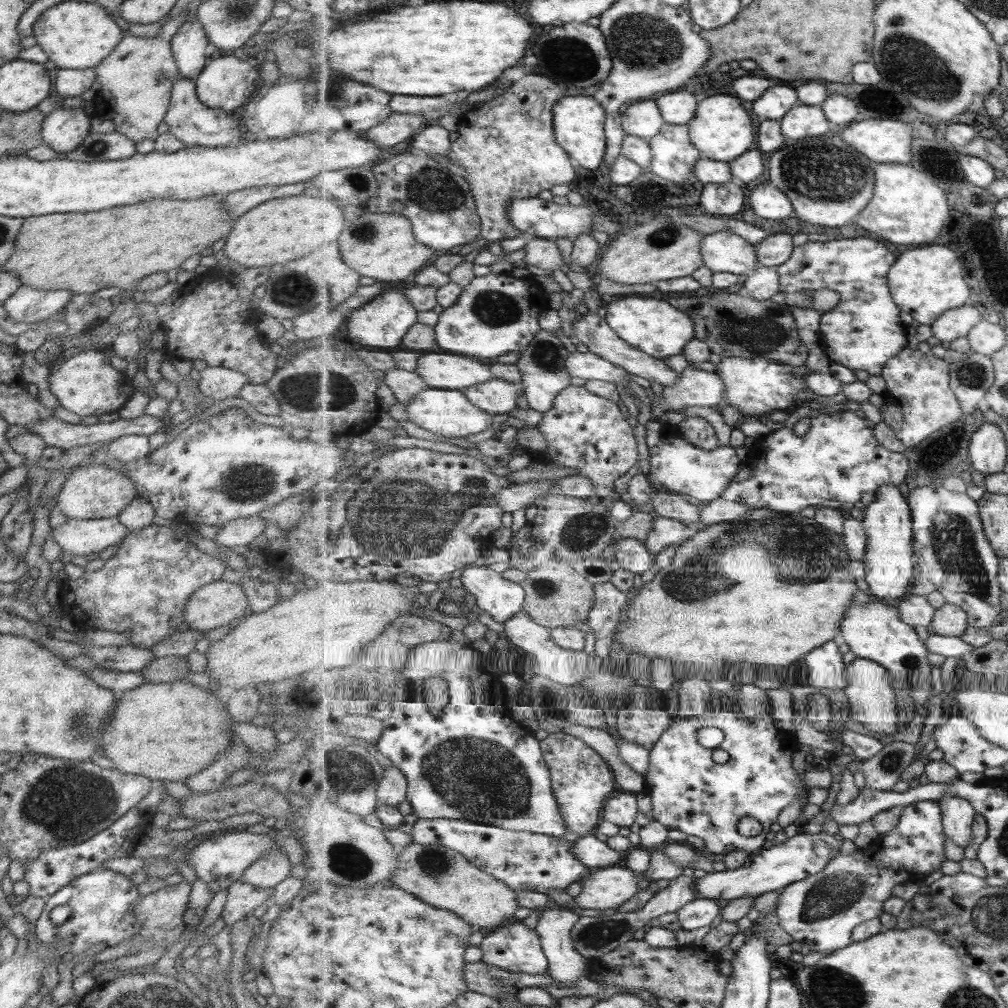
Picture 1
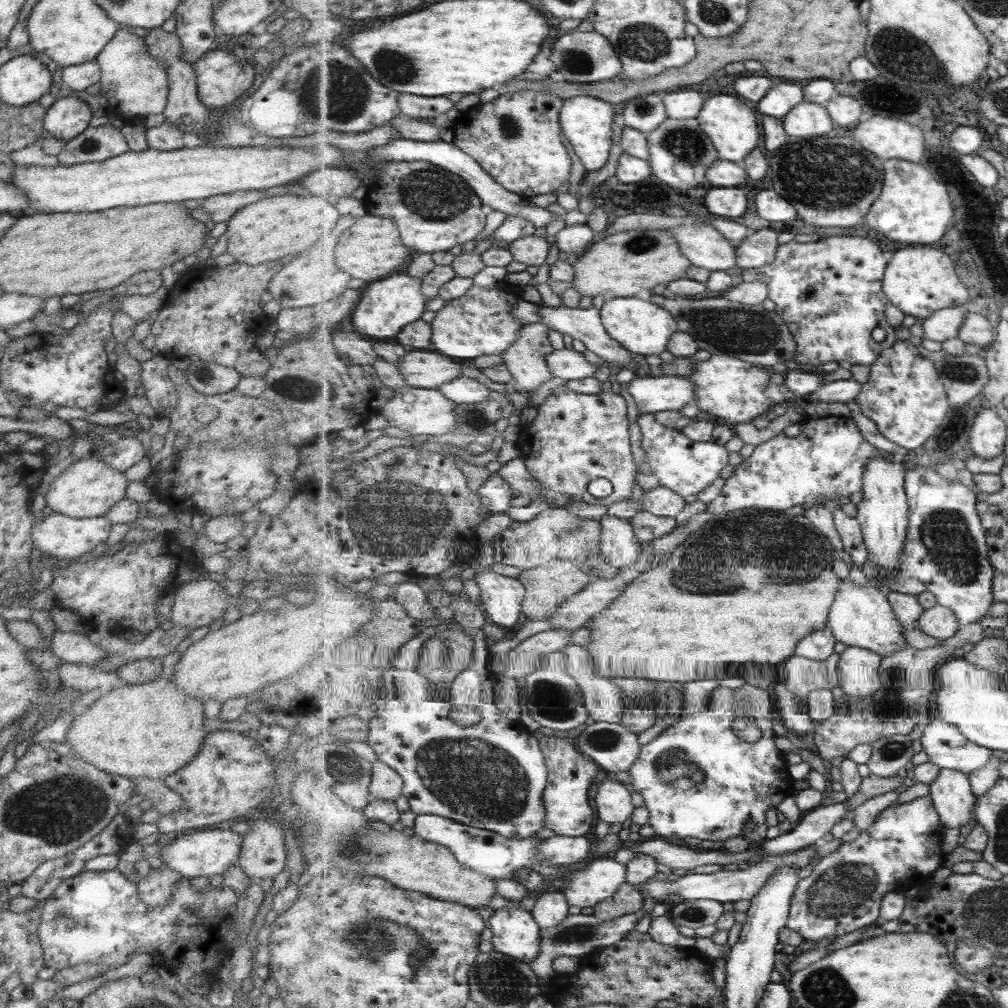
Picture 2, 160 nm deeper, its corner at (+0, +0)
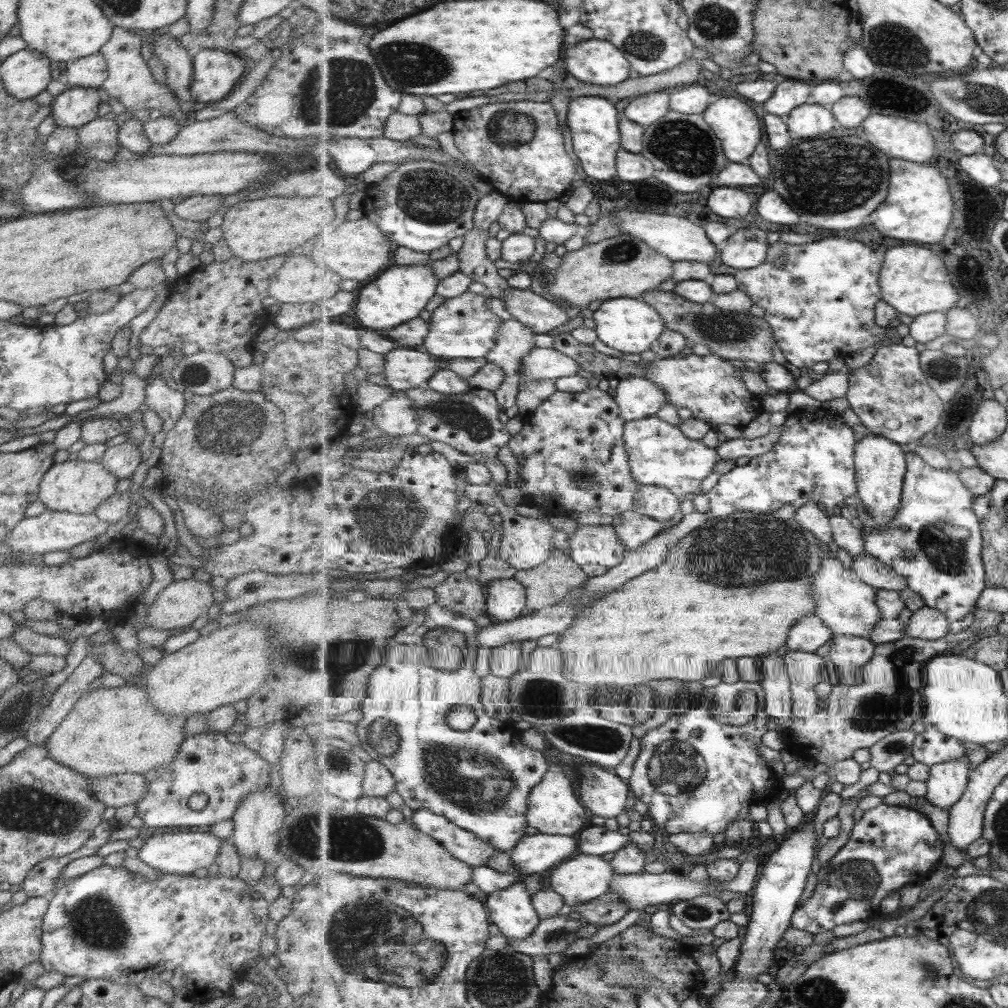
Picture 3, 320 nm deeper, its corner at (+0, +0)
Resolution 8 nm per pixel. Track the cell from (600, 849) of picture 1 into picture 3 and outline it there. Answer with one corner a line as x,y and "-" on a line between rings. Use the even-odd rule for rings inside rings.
537,833
525,835
511,850
511,860
522,874
540,875
544,870
575,856
578,841
573,836

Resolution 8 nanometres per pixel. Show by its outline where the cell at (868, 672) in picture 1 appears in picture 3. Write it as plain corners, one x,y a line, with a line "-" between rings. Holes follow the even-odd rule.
832,633
832,644
827,657
836,667
841,684
863,684
863,666
875,654
876,643
869,637

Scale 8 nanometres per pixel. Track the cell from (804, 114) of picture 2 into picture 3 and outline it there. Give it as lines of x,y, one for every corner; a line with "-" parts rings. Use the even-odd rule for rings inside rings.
808,102
795,108
785,119
792,136
799,138
819,138
821,134
827,134
835,130
837,120
834,112
827,110
820,104

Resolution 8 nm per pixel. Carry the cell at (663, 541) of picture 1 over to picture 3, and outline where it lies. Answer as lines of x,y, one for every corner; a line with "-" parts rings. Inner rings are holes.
634,510
615,515
611,519
611,525
615,526
617,537
621,544
625,546
627,552
638,550
641,546
648,544
656,538
663,530
672,528
684,519
684,515
679,511
671,520
659,522
654,518
639,514

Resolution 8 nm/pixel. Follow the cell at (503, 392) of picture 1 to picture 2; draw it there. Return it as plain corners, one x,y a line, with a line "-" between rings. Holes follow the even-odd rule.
458,376
457,379
450,380
442,384
440,391
456,404
482,403
488,399
491,390
485,384
477,382
467,376

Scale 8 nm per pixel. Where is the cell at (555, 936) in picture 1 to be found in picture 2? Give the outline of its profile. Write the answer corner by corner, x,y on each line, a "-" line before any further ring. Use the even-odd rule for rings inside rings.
553,889
549,893
538,896
531,911
541,929
549,928
557,926
569,916
569,905
565,893

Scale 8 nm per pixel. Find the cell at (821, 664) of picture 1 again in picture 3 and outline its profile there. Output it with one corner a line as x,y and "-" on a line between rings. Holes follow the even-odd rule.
809,616
794,624
785,645
788,651
815,653
817,648
832,640
832,633
821,618

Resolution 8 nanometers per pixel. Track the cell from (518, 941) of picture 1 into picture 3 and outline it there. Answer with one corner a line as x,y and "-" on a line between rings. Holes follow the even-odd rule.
521,879
505,890
491,893
484,901
491,921
508,941
527,938
542,921

